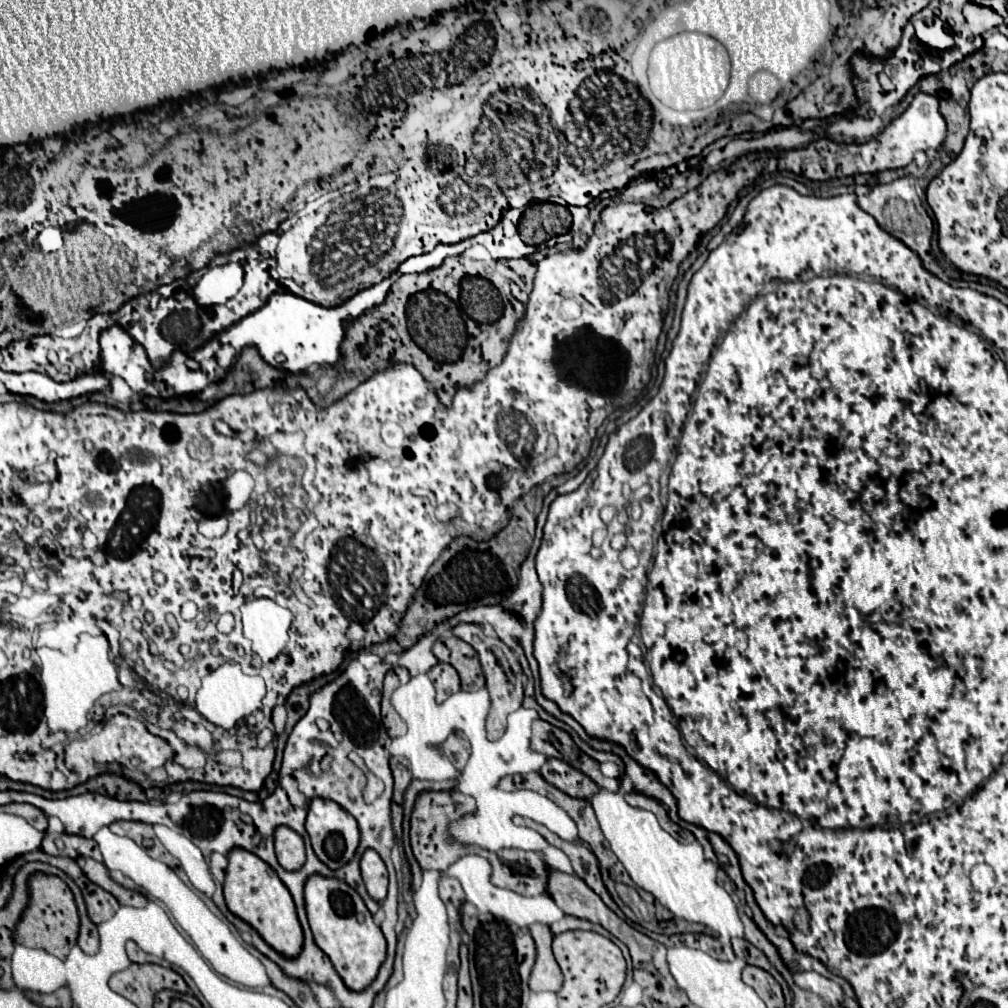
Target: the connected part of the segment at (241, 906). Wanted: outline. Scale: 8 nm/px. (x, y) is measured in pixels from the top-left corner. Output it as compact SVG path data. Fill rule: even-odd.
M234 848L234 852L230 852L224 898L228 910L248 922L262 936L262 940L272 946L280 956L296 958L302 952L304 934L298 922L294 900L282 880L278 880L276 872L258 856L254 856L252 852L242 852L242 848Z

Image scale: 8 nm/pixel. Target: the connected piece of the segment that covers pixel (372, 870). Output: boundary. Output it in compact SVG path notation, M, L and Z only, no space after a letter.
M366 850L360 862L360 870L370 898L376 902L382 902L386 898L386 888L388 888L388 870L382 858L378 856L378 852Z

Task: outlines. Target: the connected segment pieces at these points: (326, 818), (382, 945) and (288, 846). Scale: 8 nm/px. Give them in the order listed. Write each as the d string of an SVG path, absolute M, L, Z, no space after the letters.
M312 800L310 802L308 816L306 816L306 832L310 836L310 842L312 842L316 856L330 870L338 870L338 868L346 866L354 858L354 852L356 852L358 842L360 842L360 832L358 832L358 824L356 824L354 816L344 812L332 800Z
M316 874L306 882L304 898L308 922L318 948L330 958L348 990L366 990L376 980L378 970L386 960L386 938L382 936L380 926L374 924L372 914L368 912L360 894L342 880L322 878Z
M276 828L274 834L274 846L278 862L284 870L296 872L304 866L306 854L304 854L304 840L290 828Z

